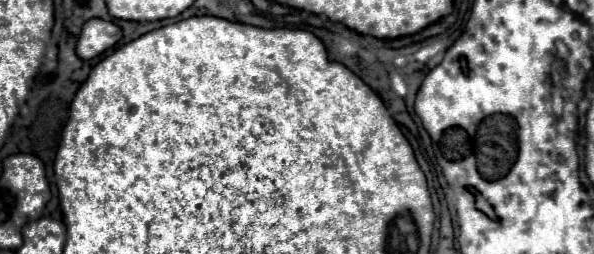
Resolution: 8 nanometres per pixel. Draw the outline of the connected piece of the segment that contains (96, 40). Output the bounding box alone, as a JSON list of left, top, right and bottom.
[77,18,123,60]

